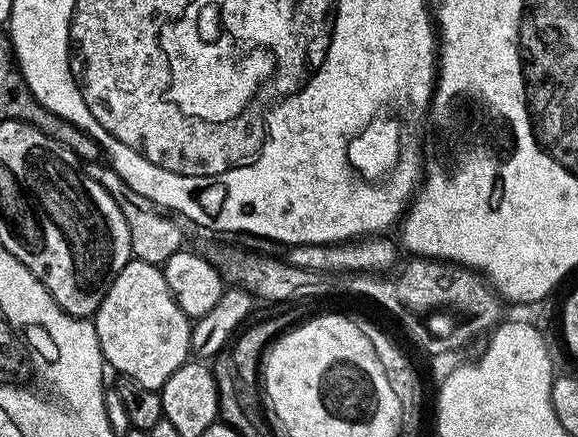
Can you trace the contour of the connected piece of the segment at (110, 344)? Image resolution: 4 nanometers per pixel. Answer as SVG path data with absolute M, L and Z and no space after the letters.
M131 260L115 275L92 321L103 359L108 363L109 369L111 366L112 369L126 374L122 376L131 382L137 382L145 390L161 391L168 376L172 376L172 372L176 372L176 368L180 368L191 357L191 319L187 318L186 313L176 304L161 269L149 260Z

